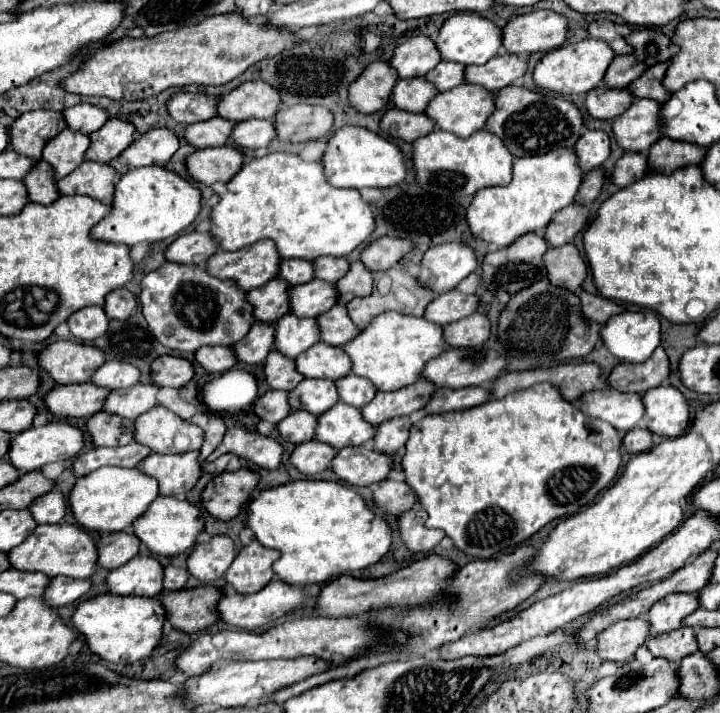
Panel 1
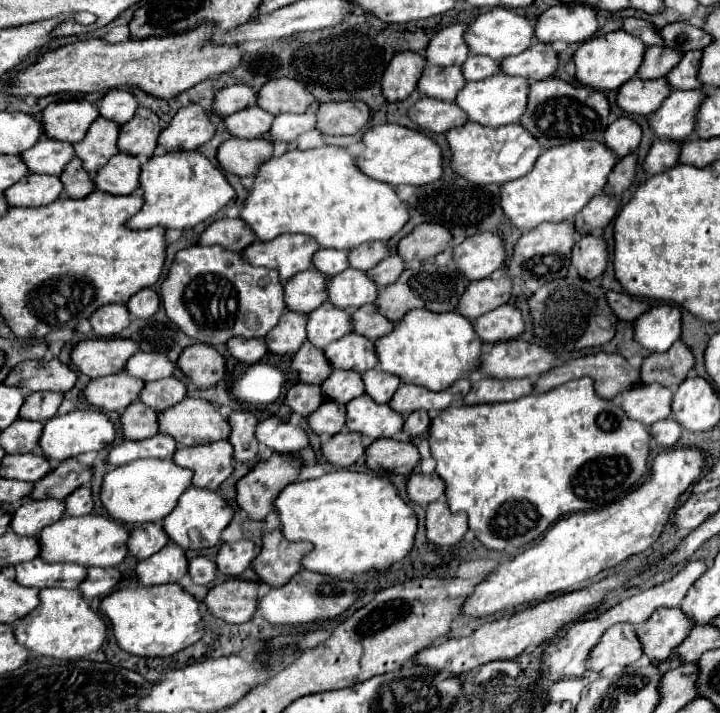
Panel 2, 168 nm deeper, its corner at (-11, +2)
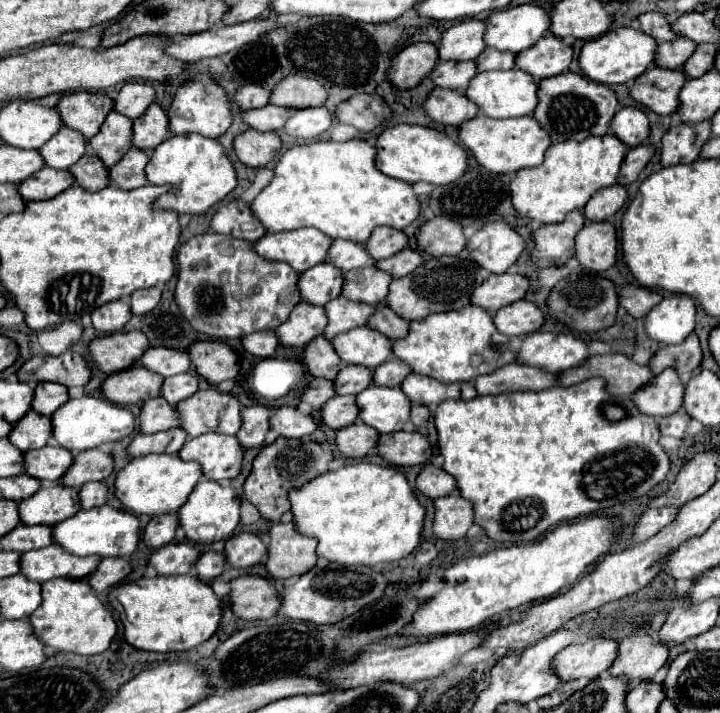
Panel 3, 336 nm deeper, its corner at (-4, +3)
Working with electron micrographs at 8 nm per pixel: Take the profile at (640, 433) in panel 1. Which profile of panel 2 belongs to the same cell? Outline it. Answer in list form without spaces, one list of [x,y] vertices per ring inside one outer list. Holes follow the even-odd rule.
[[[667,417],[655,425],[651,425],[651,437],[653,441],[659,445],[659,447],[673,447],[679,437],[681,437],[681,431],[683,427],[673,419],[673,417]]]

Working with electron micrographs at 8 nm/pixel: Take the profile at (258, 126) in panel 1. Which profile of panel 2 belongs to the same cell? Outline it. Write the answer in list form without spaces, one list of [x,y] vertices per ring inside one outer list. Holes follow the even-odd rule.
[[[305,111],[301,115],[293,115],[293,113],[283,113],[275,117],[275,123],[271,125],[269,131],[269,139],[271,141],[295,141],[301,133],[311,131],[317,127],[317,115],[315,111]]]

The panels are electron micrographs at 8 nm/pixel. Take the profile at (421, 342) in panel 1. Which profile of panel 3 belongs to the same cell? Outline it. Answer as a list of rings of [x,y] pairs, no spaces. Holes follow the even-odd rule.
[[[472,304],[452,312],[428,314],[428,318],[420,322],[410,322],[408,336],[392,342],[392,354],[404,360],[412,372],[438,378],[438,382],[444,384],[470,382],[516,360],[510,338],[494,328],[492,314]]]

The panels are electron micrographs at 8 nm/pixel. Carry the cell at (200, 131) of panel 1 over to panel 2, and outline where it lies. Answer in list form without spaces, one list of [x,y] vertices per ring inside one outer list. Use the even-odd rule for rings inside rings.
[[[249,107],[245,111],[239,111],[239,113],[233,113],[231,117],[227,117],[225,125],[233,137],[255,139],[255,137],[263,137],[271,129],[273,119],[275,117],[267,111],[263,111],[261,107]]]

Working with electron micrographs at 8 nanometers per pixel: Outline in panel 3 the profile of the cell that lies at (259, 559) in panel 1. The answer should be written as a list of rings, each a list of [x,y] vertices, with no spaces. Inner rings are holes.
[[[274,524],[268,530],[268,558],[264,562],[272,580],[282,582],[304,574],[316,564],[316,540],[294,530],[294,524]]]

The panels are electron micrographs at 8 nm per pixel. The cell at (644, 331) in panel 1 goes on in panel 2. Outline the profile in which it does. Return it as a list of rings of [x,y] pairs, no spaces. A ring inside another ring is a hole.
[[[671,303],[653,305],[643,317],[635,319],[633,327],[635,327],[635,341],[641,347],[649,349],[651,353],[655,353],[655,351],[663,353],[681,337],[681,309],[677,305],[671,305]]]

